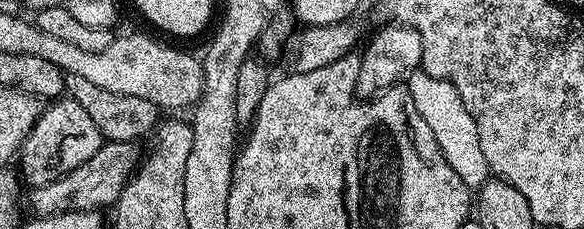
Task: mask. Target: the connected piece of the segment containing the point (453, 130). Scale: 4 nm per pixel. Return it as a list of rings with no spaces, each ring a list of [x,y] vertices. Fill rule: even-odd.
[[[415,72],[407,79],[407,89],[411,100],[417,102],[419,116],[423,116],[427,128],[431,128],[431,136],[435,136],[447,164],[455,168],[459,180],[463,180],[463,184],[470,188],[479,188],[488,182],[491,177],[489,165],[487,156],[483,156],[483,148],[479,144],[475,120],[471,112],[467,112],[465,105],[459,101],[456,88],[442,78]]]

